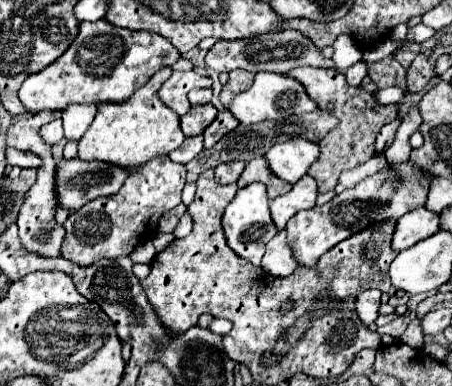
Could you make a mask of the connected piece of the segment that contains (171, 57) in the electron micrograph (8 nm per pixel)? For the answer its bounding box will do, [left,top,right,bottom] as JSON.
[19,19,181,113]

